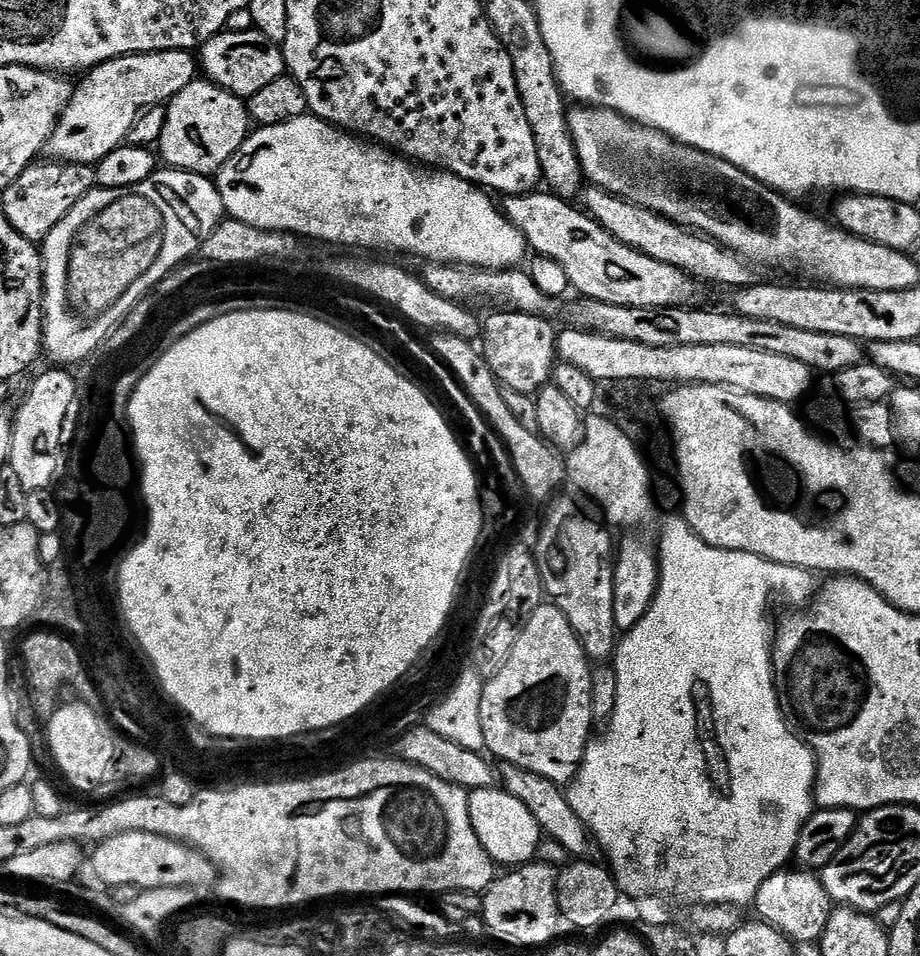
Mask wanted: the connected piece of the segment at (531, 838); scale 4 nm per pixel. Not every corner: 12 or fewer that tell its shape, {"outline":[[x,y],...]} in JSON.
{"outline":[[500,786],[468,792],[470,822],[497,866],[537,859],[542,831]]}

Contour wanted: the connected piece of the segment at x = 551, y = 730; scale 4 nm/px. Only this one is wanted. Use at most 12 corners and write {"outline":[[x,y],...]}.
{"outline":[[551,602],[484,685],[497,761],[554,784],[593,735],[593,665]]}

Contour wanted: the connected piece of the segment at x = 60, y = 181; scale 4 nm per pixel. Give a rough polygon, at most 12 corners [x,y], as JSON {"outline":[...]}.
{"outline":[[51,158],[22,170],[2,210],[43,242],[97,187],[93,165]]}

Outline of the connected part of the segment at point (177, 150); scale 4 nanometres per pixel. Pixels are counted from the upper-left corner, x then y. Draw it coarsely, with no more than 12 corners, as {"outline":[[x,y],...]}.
{"outline":[[207,79],[169,100],[158,156],[215,177],[250,135],[245,101]]}

